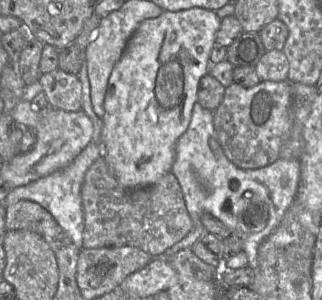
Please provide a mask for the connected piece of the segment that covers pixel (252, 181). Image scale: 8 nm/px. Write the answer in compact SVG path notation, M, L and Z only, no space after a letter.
M198 101L193 106L192 117L187 130L178 139L175 148L175 160L171 168L171 173L177 178L186 205L187 212L192 220L193 228L181 241L166 250L158 258L153 259L169 259L169 257L176 254L183 249L191 249L191 247L202 239L202 236L207 232L201 223L201 216L204 213L210 213L219 220L221 220L229 230L234 230L238 216L243 212L249 203L249 199L244 196L246 191L252 192L257 200L261 200L268 206L269 219L264 229L254 234L249 235L243 244L243 251L248 260L248 267L253 270L257 267L257 255L260 244L271 235L280 225L286 211L293 204L297 193L299 179L300 179L300 162L293 159L277 159L272 164L257 169L242 169L234 165L225 155L217 134L214 129L214 111L203 108Z

